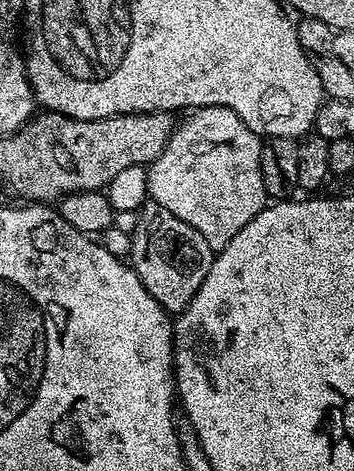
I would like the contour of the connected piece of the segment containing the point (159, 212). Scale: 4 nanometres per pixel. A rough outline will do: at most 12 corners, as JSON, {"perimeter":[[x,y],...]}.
{"perimeter":[[147,200],[128,264],[167,313],[214,262],[200,231]]}

